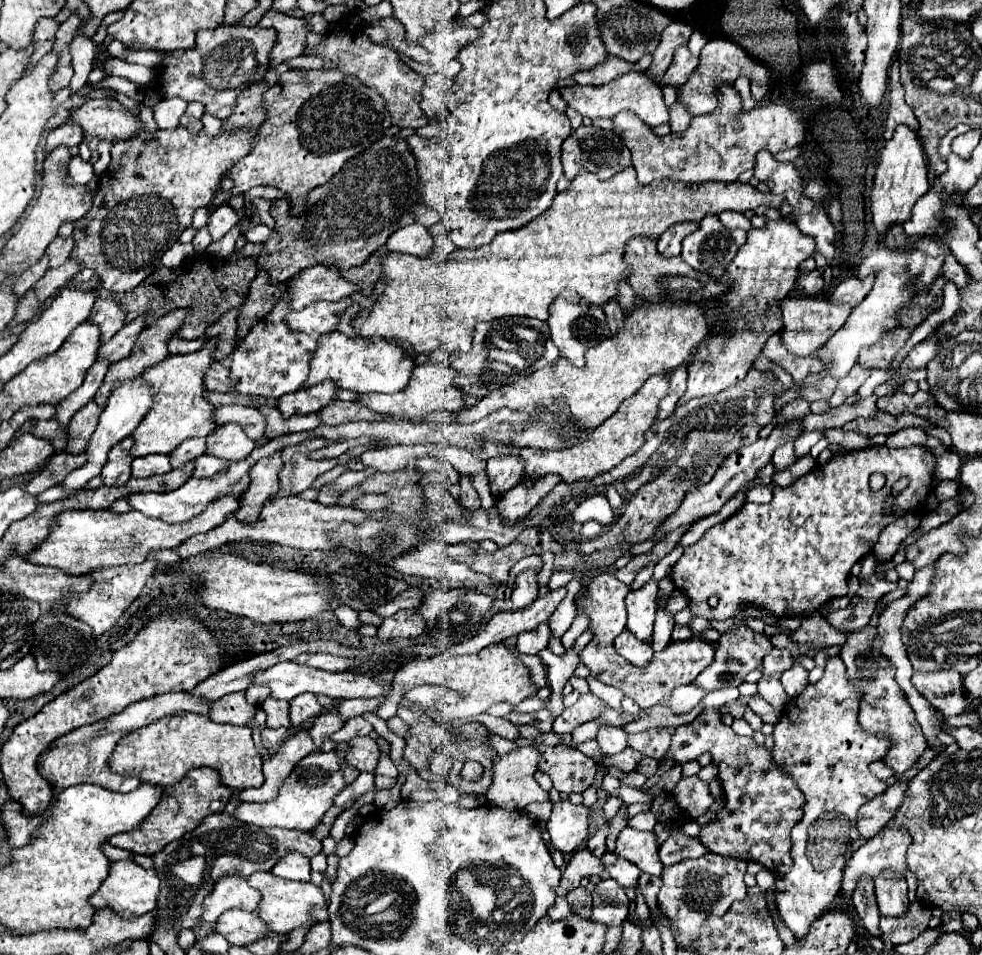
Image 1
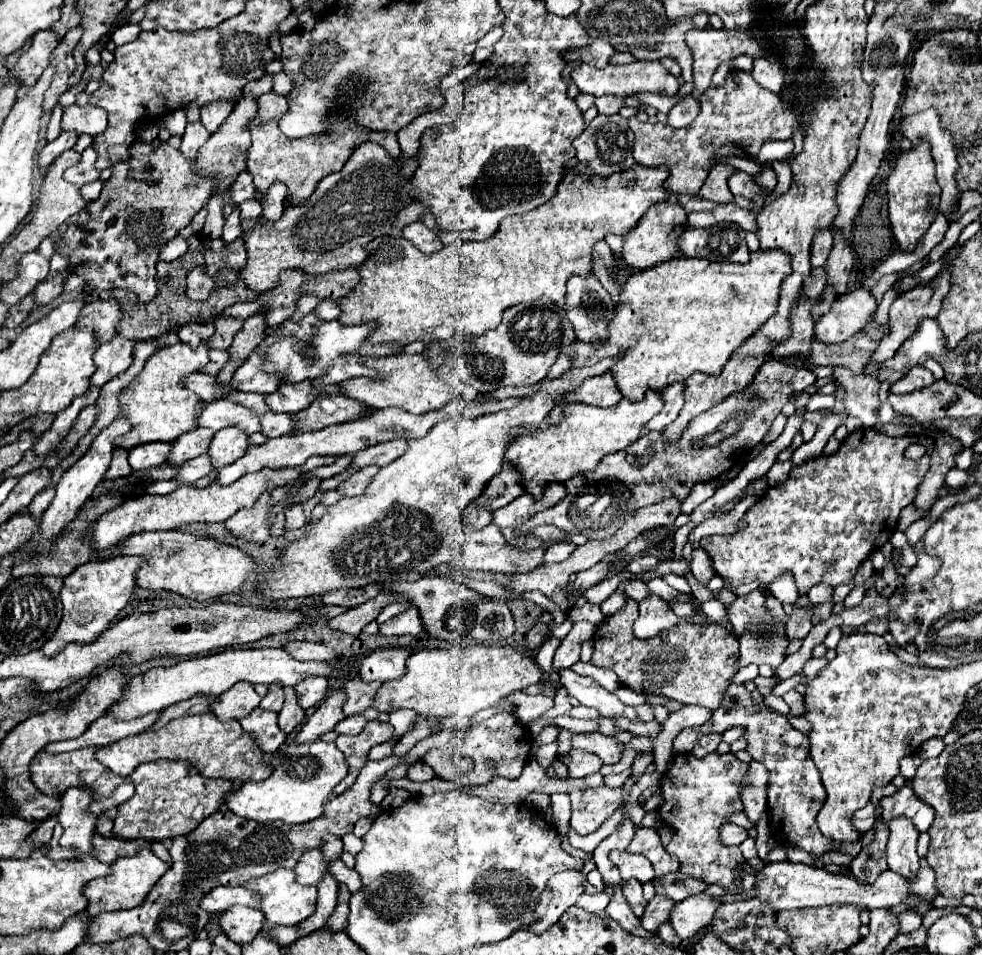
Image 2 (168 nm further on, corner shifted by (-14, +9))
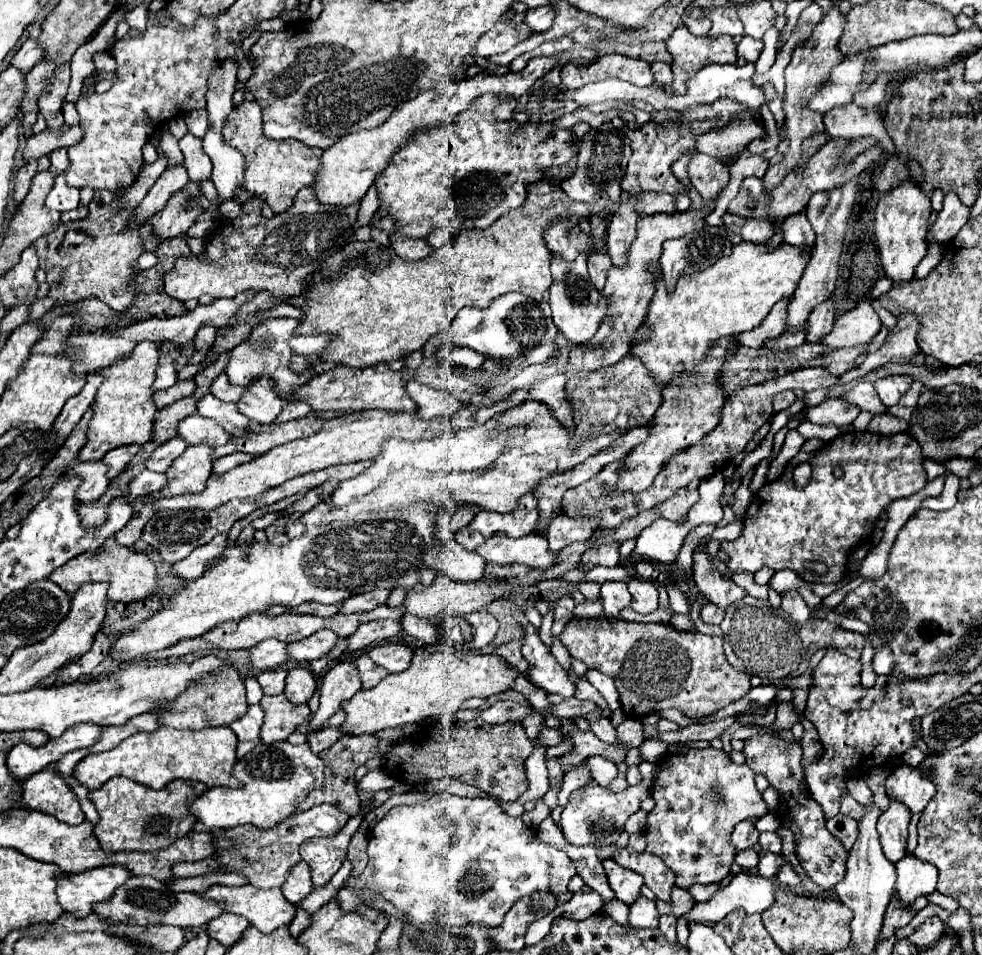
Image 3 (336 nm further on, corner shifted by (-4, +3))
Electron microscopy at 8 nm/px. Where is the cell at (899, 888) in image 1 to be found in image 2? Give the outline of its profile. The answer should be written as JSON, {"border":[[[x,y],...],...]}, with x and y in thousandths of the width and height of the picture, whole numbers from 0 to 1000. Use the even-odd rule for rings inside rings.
{"border":[[[909,857],[905,861],[905,880],[903,880],[903,907],[909,913],[932,917],[936,911],[936,896],[932,892],[936,871],[926,857]]]}

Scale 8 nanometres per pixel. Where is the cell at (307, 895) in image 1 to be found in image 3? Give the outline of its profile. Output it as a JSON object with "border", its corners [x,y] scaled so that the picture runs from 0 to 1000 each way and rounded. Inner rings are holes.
{"border":[[[256,926],[249,928],[215,928],[209,936],[215,942],[227,942],[229,953],[249,959],[256,970],[274,978],[286,970],[296,968],[302,949],[286,936],[286,930],[266,932]]]}

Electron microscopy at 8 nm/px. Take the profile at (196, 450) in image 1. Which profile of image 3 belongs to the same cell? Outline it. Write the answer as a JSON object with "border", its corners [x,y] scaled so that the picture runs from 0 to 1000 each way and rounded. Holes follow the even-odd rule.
{"border":[[[178,457],[174,459],[172,463],[168,463],[166,467],[162,467],[154,480],[150,482],[150,492],[156,492],[156,494],[170,494],[176,486],[176,482],[180,477],[184,477],[184,473],[188,473],[190,465],[188,461],[184,461],[184,457]]]}

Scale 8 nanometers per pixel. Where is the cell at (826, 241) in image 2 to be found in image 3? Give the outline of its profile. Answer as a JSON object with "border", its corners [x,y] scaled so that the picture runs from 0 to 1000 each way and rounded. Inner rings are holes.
{"border":[[[818,222],[799,228],[797,245],[799,245],[801,255],[814,258],[818,264],[824,264],[830,255],[830,243],[828,243],[828,239]]]}

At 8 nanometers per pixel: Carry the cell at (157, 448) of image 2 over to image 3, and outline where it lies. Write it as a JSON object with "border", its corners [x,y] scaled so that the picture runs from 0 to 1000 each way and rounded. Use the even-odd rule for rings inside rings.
{"border":[[[133,465],[133,467],[123,467],[123,469],[117,469],[115,473],[109,473],[105,477],[105,484],[111,488],[111,501],[117,501],[121,498],[129,488],[131,488],[131,482],[142,473],[142,467],[140,465]]]}

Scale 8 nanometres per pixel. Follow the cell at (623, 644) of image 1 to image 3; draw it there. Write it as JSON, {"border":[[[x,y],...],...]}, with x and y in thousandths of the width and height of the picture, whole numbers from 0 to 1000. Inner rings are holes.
{"border":[[[645,605],[638,614],[645,624],[643,637],[647,641],[663,643],[665,639],[669,639],[669,612],[665,612],[661,607],[647,607]]]}

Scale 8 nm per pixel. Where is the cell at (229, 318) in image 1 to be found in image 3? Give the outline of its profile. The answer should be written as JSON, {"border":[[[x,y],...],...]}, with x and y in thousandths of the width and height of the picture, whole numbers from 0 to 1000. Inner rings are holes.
{"border":[[[205,341],[203,348],[197,354],[197,360],[199,360],[199,364],[203,369],[211,371],[215,366],[217,358],[219,358],[219,352],[221,352],[221,343],[217,343],[217,341]]]}

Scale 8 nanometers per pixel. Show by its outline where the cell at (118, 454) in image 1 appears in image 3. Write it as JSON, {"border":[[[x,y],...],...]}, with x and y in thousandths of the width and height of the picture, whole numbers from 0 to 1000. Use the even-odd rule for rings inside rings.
{"border":[[[78,484],[70,490],[72,496],[80,496],[85,501],[82,509],[78,511],[78,524],[80,526],[95,526],[99,524],[111,509],[111,490],[107,490],[107,486],[101,484]]]}

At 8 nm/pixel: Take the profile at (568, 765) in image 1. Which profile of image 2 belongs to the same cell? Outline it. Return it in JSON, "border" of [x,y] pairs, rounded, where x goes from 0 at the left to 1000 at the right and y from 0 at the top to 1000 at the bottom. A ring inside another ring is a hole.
{"border":[[[581,785],[577,792],[569,792],[569,794],[577,802],[581,815],[596,815],[600,810],[610,808],[610,804],[614,802],[614,798],[608,790],[592,787],[592,785]]]}

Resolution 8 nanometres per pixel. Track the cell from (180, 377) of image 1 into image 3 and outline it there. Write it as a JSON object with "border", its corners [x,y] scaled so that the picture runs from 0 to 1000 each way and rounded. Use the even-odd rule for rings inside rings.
{"border":[[[144,358],[133,369],[131,375],[119,377],[111,385],[105,385],[101,392],[107,396],[107,402],[101,404],[101,410],[97,415],[95,427],[97,436],[91,442],[89,450],[89,465],[80,473],[80,482],[103,482],[107,473],[129,467],[129,465],[148,465],[152,459],[156,459],[156,440],[162,431],[160,423],[156,421],[156,400],[160,390],[160,377],[162,377],[162,362],[158,358]]]}

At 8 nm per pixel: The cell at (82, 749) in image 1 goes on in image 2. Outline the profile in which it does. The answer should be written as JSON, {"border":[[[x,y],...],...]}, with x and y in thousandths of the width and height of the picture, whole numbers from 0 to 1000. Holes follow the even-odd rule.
{"border":[[[85,783],[85,785],[66,787],[66,790],[44,790],[44,787],[40,787],[32,796],[32,817],[48,834],[56,834],[56,831],[62,834],[66,827],[70,827],[74,823],[85,823],[85,825],[93,827],[93,831],[97,831],[97,838],[93,840],[91,850],[101,852],[101,850],[115,848],[123,840],[127,840],[135,834],[137,823],[135,823],[133,815],[123,815],[119,810],[113,810],[113,806],[109,806],[103,798],[99,798],[97,785],[99,783]]]}

